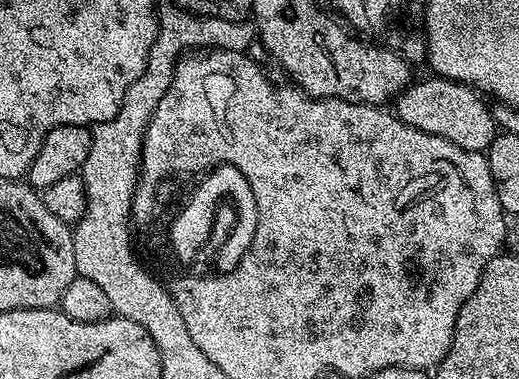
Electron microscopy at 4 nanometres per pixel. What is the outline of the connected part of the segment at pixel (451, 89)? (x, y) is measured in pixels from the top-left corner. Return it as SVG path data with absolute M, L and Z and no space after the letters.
M439 76L430 79L417 84L412 83L397 96L393 106L396 117L409 127L439 136L465 151L473 153L488 151L497 135L497 125L490 109L487 106L485 108L478 93L472 87L450 82Z

